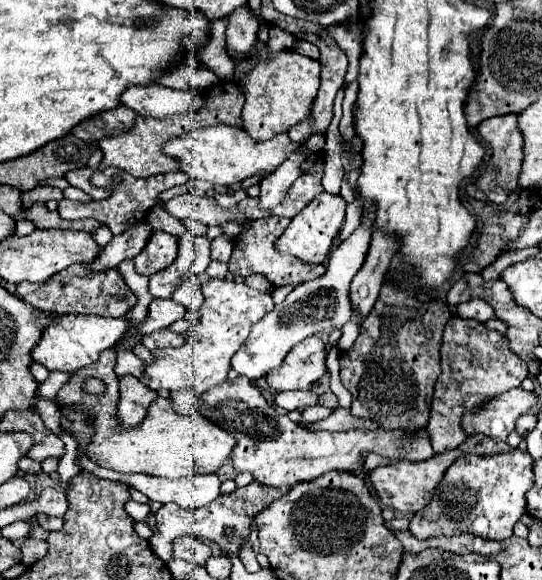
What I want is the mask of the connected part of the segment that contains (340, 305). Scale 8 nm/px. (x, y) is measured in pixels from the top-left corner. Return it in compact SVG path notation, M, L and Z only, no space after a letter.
M375 206L365 208L365 212L361 214L361 224L359 228L355 228L351 232L351 236L347 240L343 240L337 248L333 248L327 256L327 272L313 280L313 282L305 282L301 286L297 286L287 298L285 302L281 302L279 306L275 306L263 320L259 320L255 324L255 328L251 328L249 338L243 342L243 346L239 348L239 352L235 352L233 356L233 370L237 370L239 374L257 380L267 376L269 370L277 368L283 358L287 356L287 352L301 340L315 336L315 334L329 334L331 328L341 328L349 318L351 318L351 302L349 302L349 284L351 278L357 274L357 270L361 268L367 250L369 250L369 242L371 242L371 224L375 220Z

